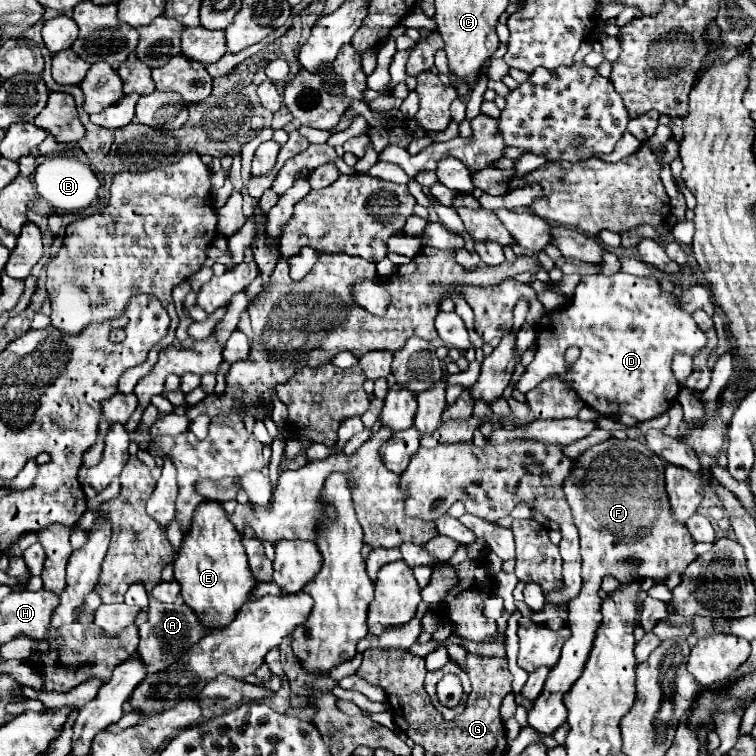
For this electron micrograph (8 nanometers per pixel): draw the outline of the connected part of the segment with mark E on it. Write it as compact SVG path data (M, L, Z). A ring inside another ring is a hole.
M204 500L196 508L190 530L182 538L174 560L174 578L182 588L184 602L198 612L198 616L202 616L206 626L230 624L238 608L242 608L242 604L248 600L250 588L256 584L256 580L246 560L242 536L224 512L222 502Z

